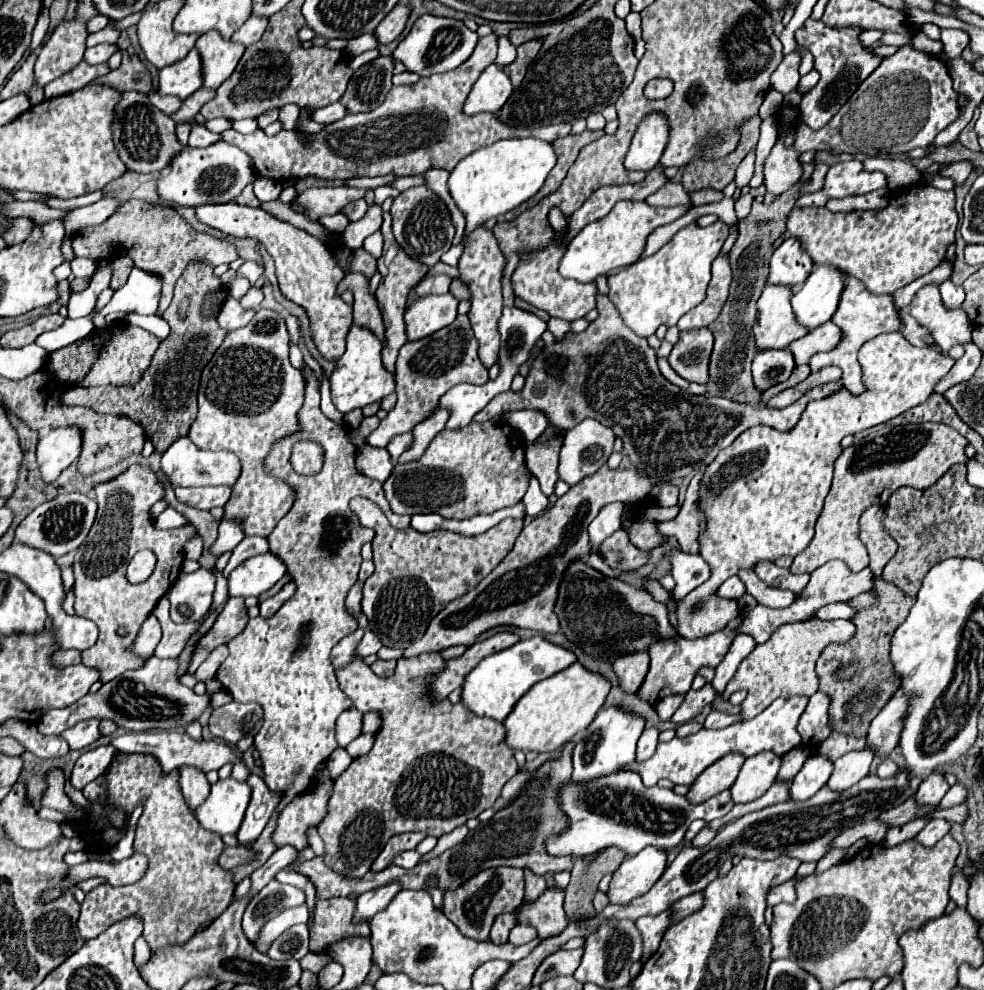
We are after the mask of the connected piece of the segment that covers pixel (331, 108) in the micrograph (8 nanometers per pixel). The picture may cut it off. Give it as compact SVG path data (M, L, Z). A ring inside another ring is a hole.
M331 103L327 107L321 107L321 109L313 111L311 117L313 117L313 121L327 125L327 123L333 123L333 121L345 117L345 115L347 115L347 109L341 103Z

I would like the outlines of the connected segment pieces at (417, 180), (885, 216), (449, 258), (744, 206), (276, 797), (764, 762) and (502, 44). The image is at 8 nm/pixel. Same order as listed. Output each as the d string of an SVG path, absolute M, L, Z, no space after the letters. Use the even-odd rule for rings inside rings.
M395 177L395 179L389 183L389 187L399 189L399 191L405 191L405 189L409 189L409 187L413 187L413 185L421 185L421 183L423 183L423 177Z
M915 183L909 189L889 191L889 205L877 211L851 211L851 213L831 213L825 207L805 207L793 209L787 217L787 231L791 237L799 239L807 255L815 265L831 265L855 279L863 281L869 291L875 295L889 295L921 275L935 269L943 259L949 245L955 243L957 229L957 211L955 211L955 193L941 191L927 183Z
M466 236L461 239L461 242L458 245L451 247L447 253L443 254L440 260L445 264L457 266L464 249L465 240Z
M747 193L747 195L741 195L741 197L735 201L735 213L737 213L739 219L743 219L743 217L749 213L751 201L753 201L753 197L751 197L749 193Z
M249 773L247 783L251 787L251 801L249 801L247 811L245 811L243 825L237 831L237 839L241 843L253 843L253 839L257 839L261 835L261 831L265 829L265 823L273 815L275 807L285 797L285 793L269 791L263 777L259 777L255 773Z
M761 753L745 759L737 781L729 787L733 803L749 803L759 799L775 783L779 765L781 757L773 753Z
M500 36L498 38L498 53L495 63L503 67L512 63L516 56L516 47L512 45L507 36Z

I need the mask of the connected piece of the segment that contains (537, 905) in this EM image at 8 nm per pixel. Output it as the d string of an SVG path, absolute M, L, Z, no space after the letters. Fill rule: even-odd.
M555 885L555 887L547 887L535 901L521 903L513 911L517 925L535 927L541 939L561 933L569 925L569 919L563 911L561 895L565 895L565 889Z

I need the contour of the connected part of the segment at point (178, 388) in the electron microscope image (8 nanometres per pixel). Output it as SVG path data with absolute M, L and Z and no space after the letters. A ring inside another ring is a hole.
M191 263L183 275L179 277L175 285L175 297L171 305L165 309L163 319L169 323L171 333L169 337L159 345L151 367L145 371L139 383L127 385L127 387L69 387L65 389L65 395L61 395L61 403L65 405L79 405L93 409L97 413L111 413L119 417L129 417L145 429L145 437L153 443L157 453L165 453L169 443L177 441L179 437L187 435L193 419L197 417L197 387L203 365L209 363L217 347L225 339L225 331L219 329L215 323L215 317L203 317L201 315L201 303L203 297L221 287L219 277L213 277L213 269L205 263ZM183 297L189 299L187 319L179 317L179 303Z

